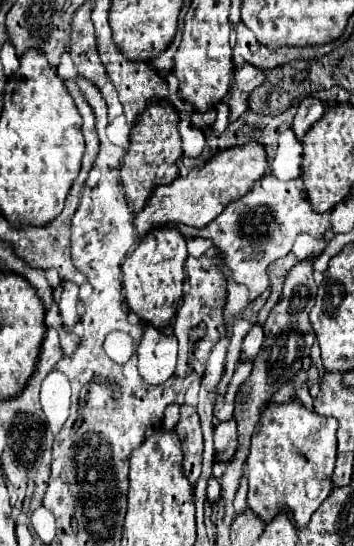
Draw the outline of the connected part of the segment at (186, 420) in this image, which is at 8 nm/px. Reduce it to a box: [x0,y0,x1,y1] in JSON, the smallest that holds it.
[176,406,202,484]

